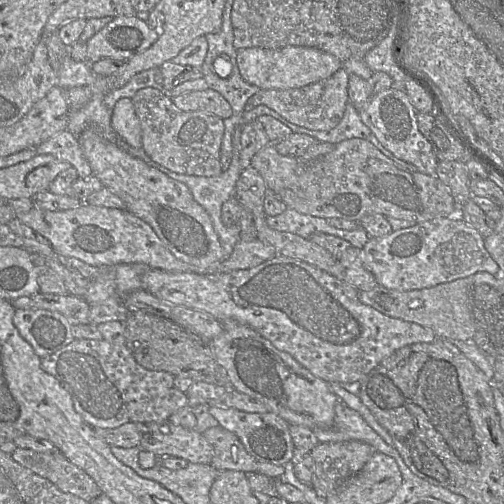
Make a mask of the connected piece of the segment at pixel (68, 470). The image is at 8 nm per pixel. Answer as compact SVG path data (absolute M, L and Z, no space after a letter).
M16 447L12 458L21 466L49 480L59 490L92 501L102 491L81 468L71 463L61 452L37 452Z

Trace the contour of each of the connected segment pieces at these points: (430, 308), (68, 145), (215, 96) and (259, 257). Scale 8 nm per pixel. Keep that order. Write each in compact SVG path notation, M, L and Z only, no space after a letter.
M472 276L459 278L433 287L398 291L377 285L368 291L359 291L359 300L393 318L419 324L431 329L437 339L473 342L475 321L472 310Z
M63 130L39 144L37 154L52 154L58 159L69 162L80 178L92 175L92 170L80 148L77 137L68 130Z
M210 88L183 93L172 98L172 102L179 110L209 112L223 120L233 115L233 110L227 100Z
M258 238L252 241L239 240L231 255L221 262L215 274L252 268L273 258L275 255L277 253L274 247Z

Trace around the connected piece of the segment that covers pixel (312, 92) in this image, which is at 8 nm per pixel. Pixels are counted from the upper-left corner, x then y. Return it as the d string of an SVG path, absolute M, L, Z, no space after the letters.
M341 68L327 79L300 88L260 90L249 98L246 109L265 105L298 126L330 130L338 125L349 103L348 79L348 73Z

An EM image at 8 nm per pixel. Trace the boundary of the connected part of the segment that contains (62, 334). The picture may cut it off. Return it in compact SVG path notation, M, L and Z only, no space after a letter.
M16 309L13 323L40 358L60 350L74 339L72 324L56 311Z

